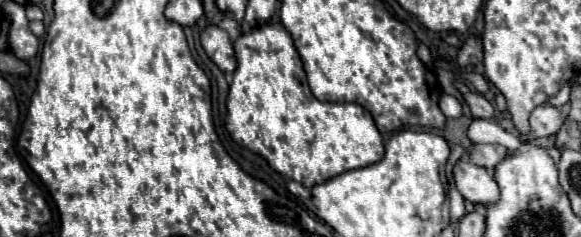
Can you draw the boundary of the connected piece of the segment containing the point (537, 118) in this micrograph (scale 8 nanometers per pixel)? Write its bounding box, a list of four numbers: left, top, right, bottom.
[531,103,563,137]

